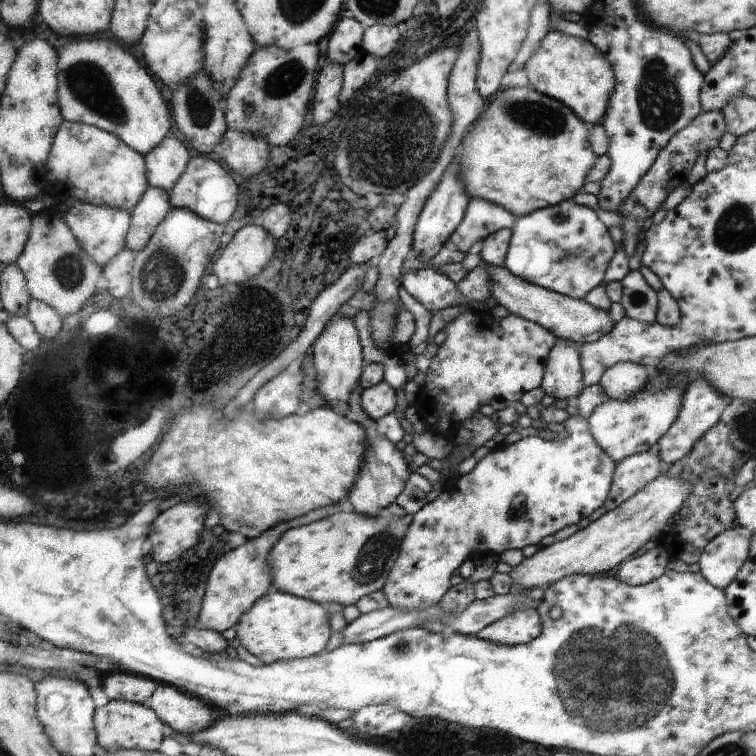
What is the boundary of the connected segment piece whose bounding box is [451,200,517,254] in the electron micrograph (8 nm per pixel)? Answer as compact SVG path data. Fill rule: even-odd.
M469 200L465 220L461 220L459 228L453 232L451 242L459 252L467 254L467 248L483 238L497 234L499 230L513 230L517 218L505 208L485 202L485 200Z

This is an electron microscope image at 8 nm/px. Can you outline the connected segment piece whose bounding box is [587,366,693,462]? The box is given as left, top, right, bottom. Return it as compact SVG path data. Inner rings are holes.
M657 366L657 368L647 372L645 386L633 398L629 398L625 402L607 400L605 404L599 404L597 408L593 408L587 422L589 422L591 434L597 440L597 444L615 462L621 462L621 460L625 460L625 458L629 458L633 454L641 454L647 448L651 448L675 424L675 420L677 420L677 416L681 412L681 406L683 406L687 384L691 382L691 374L693 372L669 374L667 366L665 368Z

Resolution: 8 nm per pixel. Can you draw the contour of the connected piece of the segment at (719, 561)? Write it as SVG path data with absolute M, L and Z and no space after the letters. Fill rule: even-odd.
M739 526L717 534L703 550L697 566L699 574L709 584L725 590L739 574L743 564L749 560L751 546L749 538L741 534Z

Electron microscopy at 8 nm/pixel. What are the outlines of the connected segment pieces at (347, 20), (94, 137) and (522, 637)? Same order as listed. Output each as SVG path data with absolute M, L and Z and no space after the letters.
M345 16L329 38L327 56L333 62L347 66L357 54L361 54L361 50L365 50L363 40L365 40L363 24L353 16Z
M65 122L61 124L51 156L49 156L49 180L59 182L65 186L65 192L69 196L79 198L79 202L93 202L95 206L113 206L121 210L133 212L137 204L141 202L143 194L149 190L149 174L147 174L147 160L141 152L131 148L127 142L123 142L119 136L105 132L97 126L89 124L75 124L75 122Z
M517 608L499 622L485 626L473 638L487 640L499 646L523 646L533 642L543 632L543 620L535 608Z

